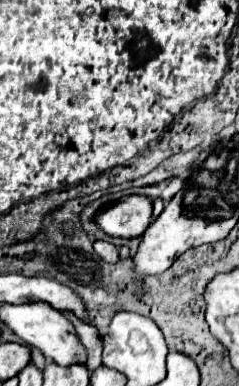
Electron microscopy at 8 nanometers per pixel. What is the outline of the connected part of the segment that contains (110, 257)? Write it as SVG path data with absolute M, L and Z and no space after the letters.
M97 240L97 242L93 244L93 248L95 248L95 252L97 252L105 262L109 262L109 264L115 264L115 262L119 260L119 250L117 250L117 246L113 246L113 244L105 242L105 240Z

